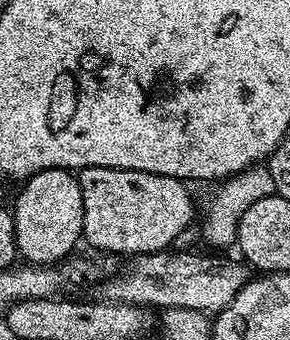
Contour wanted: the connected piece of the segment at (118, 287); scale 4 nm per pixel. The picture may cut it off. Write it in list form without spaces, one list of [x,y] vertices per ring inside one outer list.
[[[177,251],[136,255],[125,272],[108,279],[104,297],[108,301],[144,308],[159,306],[163,310],[198,310],[200,313],[216,314],[232,303],[237,292],[241,292],[249,280],[248,267],[242,261]]]

